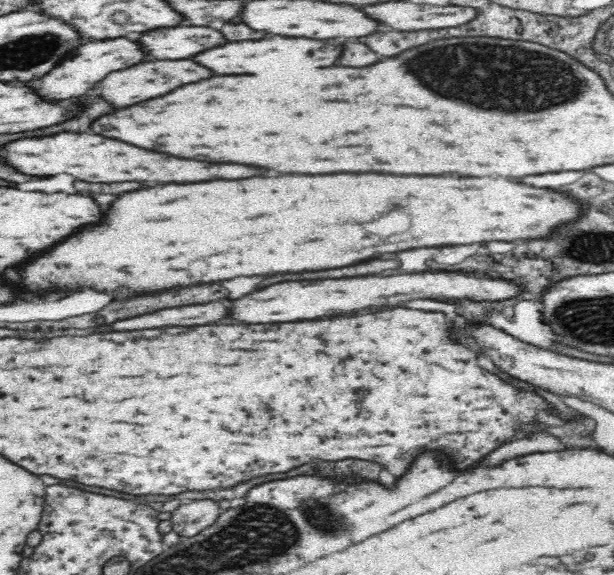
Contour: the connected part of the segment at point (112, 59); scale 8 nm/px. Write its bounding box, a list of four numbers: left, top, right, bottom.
[32,37,142,101]

